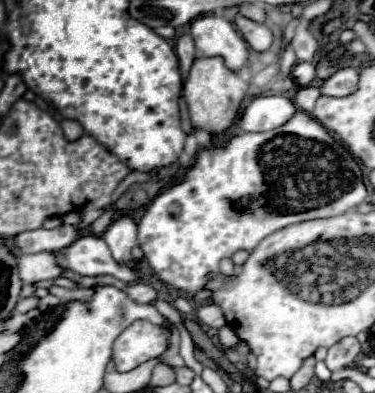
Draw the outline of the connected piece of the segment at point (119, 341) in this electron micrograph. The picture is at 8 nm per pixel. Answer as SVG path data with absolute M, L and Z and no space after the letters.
M136 320L114 340L112 362L118 372L130 372L150 358L160 358L166 350L164 330L146 320Z

